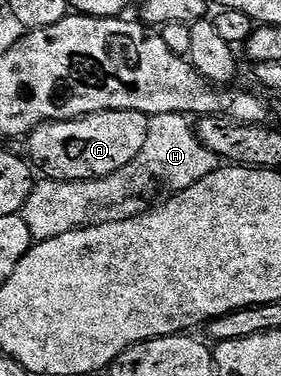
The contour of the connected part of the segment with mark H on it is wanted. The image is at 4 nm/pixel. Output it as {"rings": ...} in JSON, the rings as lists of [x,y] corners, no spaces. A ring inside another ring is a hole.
{"rings":[[[174,112],[155,114],[149,117],[147,143],[134,160],[123,166],[123,170],[115,170],[115,174],[107,174],[98,180],[38,179],[34,183],[31,198],[27,198],[19,215],[23,222],[27,222],[27,230],[31,230],[34,241],[59,238],[59,234],[86,227],[100,217],[97,215],[104,208],[113,208],[139,195],[156,180],[162,180],[173,192],[182,192],[187,190],[187,186],[195,186],[195,182],[207,178],[207,174],[218,167],[217,153],[207,150],[207,146],[199,142],[194,121],[189,116]]]}

